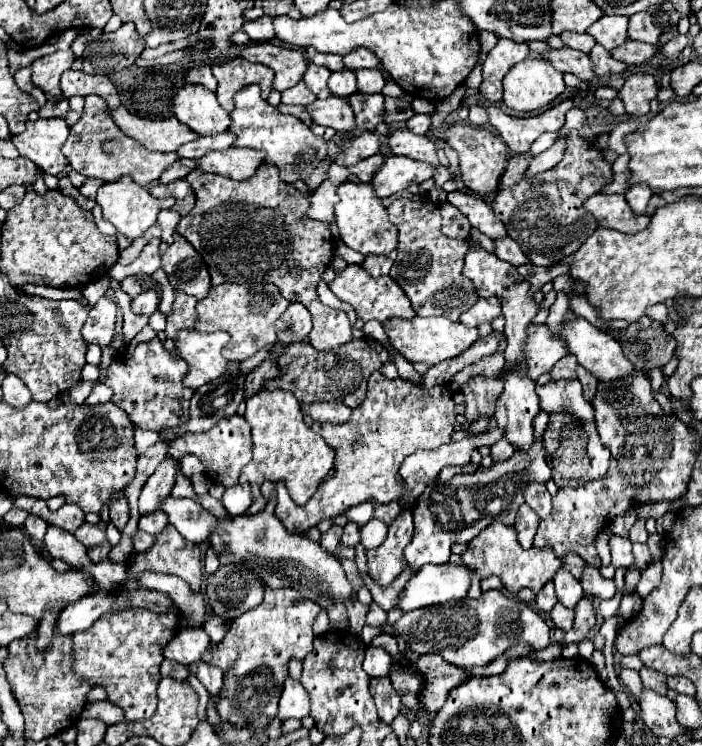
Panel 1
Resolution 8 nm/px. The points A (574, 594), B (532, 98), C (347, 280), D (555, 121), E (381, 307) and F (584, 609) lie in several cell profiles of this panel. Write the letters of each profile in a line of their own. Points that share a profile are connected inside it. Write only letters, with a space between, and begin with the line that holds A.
A
B
C E
D
F

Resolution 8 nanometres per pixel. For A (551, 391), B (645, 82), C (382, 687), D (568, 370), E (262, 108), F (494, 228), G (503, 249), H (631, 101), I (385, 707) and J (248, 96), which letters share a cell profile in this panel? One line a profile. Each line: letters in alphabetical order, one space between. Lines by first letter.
A
B H
C I
D
E J
F
G

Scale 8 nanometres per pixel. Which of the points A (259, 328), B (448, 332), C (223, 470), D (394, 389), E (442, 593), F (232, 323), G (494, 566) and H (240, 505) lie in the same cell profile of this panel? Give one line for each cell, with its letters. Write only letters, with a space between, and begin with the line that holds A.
A F
B
C
D
E
G
H

